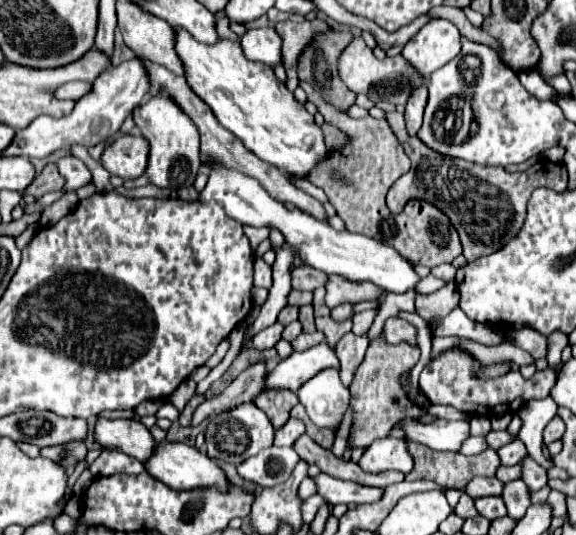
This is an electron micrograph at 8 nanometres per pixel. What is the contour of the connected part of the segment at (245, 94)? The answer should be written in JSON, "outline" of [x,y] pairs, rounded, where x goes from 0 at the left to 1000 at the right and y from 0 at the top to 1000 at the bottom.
{"outline":[[[309,54],[306,58],[306,95],[323,125],[323,151],[330,155],[333,170],[358,189],[358,196],[368,204],[375,222],[385,237],[403,245],[420,267],[441,282],[455,301],[483,312],[507,335],[531,335],[556,305],[563,305],[573,293],[573,282],[566,279],[559,241],[545,230],[545,219],[528,204],[524,193],[510,185],[510,178],[497,166],[490,151],[476,140],[469,125],[458,118],[441,118],[424,107],[417,80],[403,80],[396,73],[382,73],[375,84],[354,84],[344,80],[326,58]]]}

